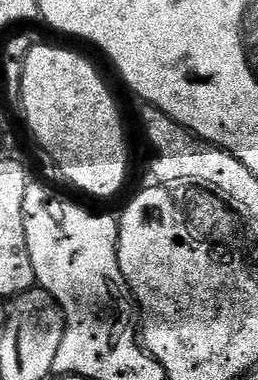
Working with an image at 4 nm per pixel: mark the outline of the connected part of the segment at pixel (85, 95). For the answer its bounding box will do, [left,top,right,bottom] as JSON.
[19,44,129,200]

